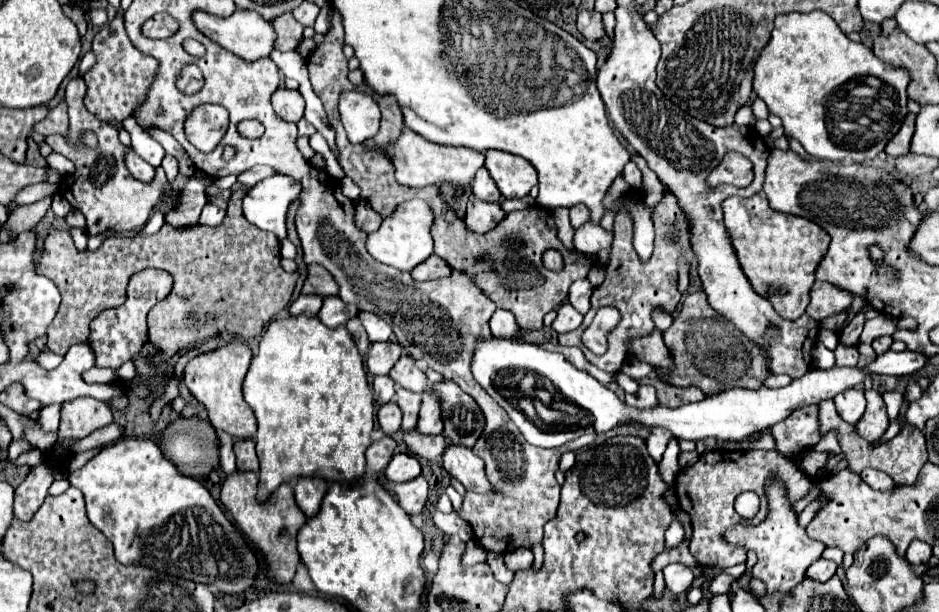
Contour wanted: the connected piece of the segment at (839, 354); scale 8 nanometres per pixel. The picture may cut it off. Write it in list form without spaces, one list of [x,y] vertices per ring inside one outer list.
[[[839,344],[835,348],[835,364],[837,366],[857,366],[857,362],[859,362],[859,352],[855,346]]]

